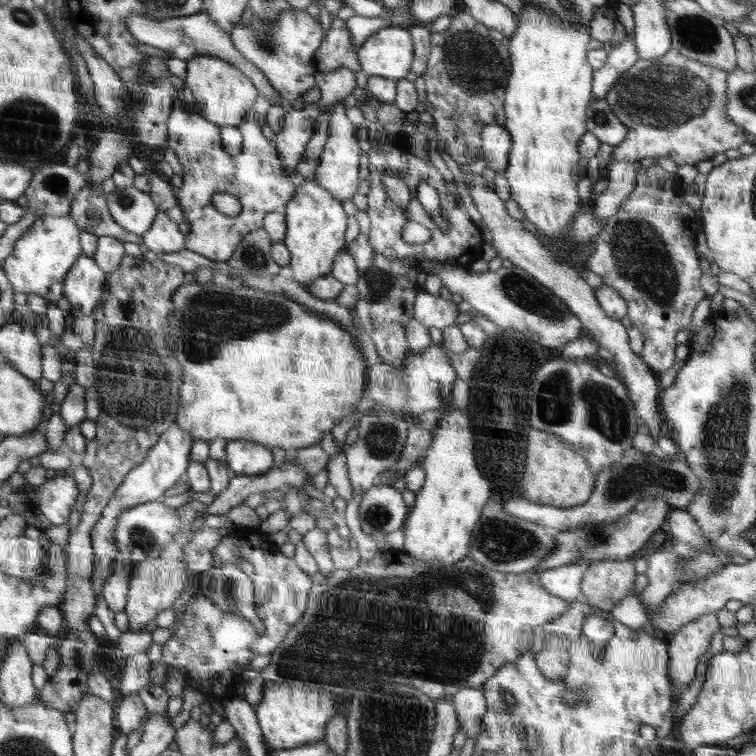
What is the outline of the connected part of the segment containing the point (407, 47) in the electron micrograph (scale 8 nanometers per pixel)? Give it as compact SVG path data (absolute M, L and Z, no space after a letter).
M394 26L377 30L357 52L361 70L368 76L397 81L411 72L414 47L409 27Z

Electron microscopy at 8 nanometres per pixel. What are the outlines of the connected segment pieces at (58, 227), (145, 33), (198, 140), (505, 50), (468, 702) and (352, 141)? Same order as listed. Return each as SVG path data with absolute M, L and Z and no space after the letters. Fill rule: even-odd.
M40 215L30 228L17 238L2 267L16 293L37 294L54 303L64 296L63 282L82 255L82 230L75 219L68 215Z
M202 11L191 16L176 19L161 19L158 21L152 19L151 16L130 15L126 26L128 33L132 34L138 43L160 48L168 53L170 58L181 58L188 61L199 56L211 56L232 63L255 84L260 97L267 98L271 106L280 106L283 98L273 88L271 82L268 82L268 79L261 73L261 70L258 70L256 66L243 57L243 54L240 54L234 48L229 33L221 29L220 26L216 26L216 22L212 22Z
M180 95L175 96L172 112L167 120L167 144L182 164L183 183L176 189L185 221L190 225L184 249L193 250L214 261L227 261L240 241L253 230L262 227L266 214L284 210L297 185L287 178L287 170L280 161L273 140L264 136L255 120L237 124L243 138L242 152L230 156L224 152L220 140L221 127L197 112L189 112ZM218 192L236 196L242 205L238 215L229 216L216 210L211 198Z
M460 12L460 14L456 14L454 18L452 18L452 22L450 27L446 29L444 32L431 32L431 53L429 54L428 64L426 70L421 75L425 80L425 93L427 97L425 98L425 110L430 112L434 117L436 122L436 130L437 134L444 138L446 142L448 142L448 154L454 158L454 161L460 164L470 164L472 162L477 162L482 158L482 129L488 125L500 125L504 126L506 115L505 115L505 92L506 87L510 78L511 73L511 60L509 47L502 45L500 40L496 40L490 36L490 32L488 28L482 25L480 22L474 20L470 13L468 12Z
M462 687L452 697L459 726L464 728L467 738L476 738L481 731L484 713L488 710L481 687Z
M343 101L336 102L334 106L328 125L329 135L324 151L320 155L320 164L316 167L314 180L343 203L345 200L352 199L358 190L358 164L361 154L357 137L358 128L348 119Z

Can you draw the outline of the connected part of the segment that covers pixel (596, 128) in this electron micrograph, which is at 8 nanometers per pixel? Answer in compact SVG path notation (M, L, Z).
M593 99L586 109L586 130L591 132L601 143L615 147L620 144L628 129L612 112L605 99Z

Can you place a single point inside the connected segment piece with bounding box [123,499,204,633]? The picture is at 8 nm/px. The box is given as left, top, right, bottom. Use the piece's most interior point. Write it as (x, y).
(156, 583)

